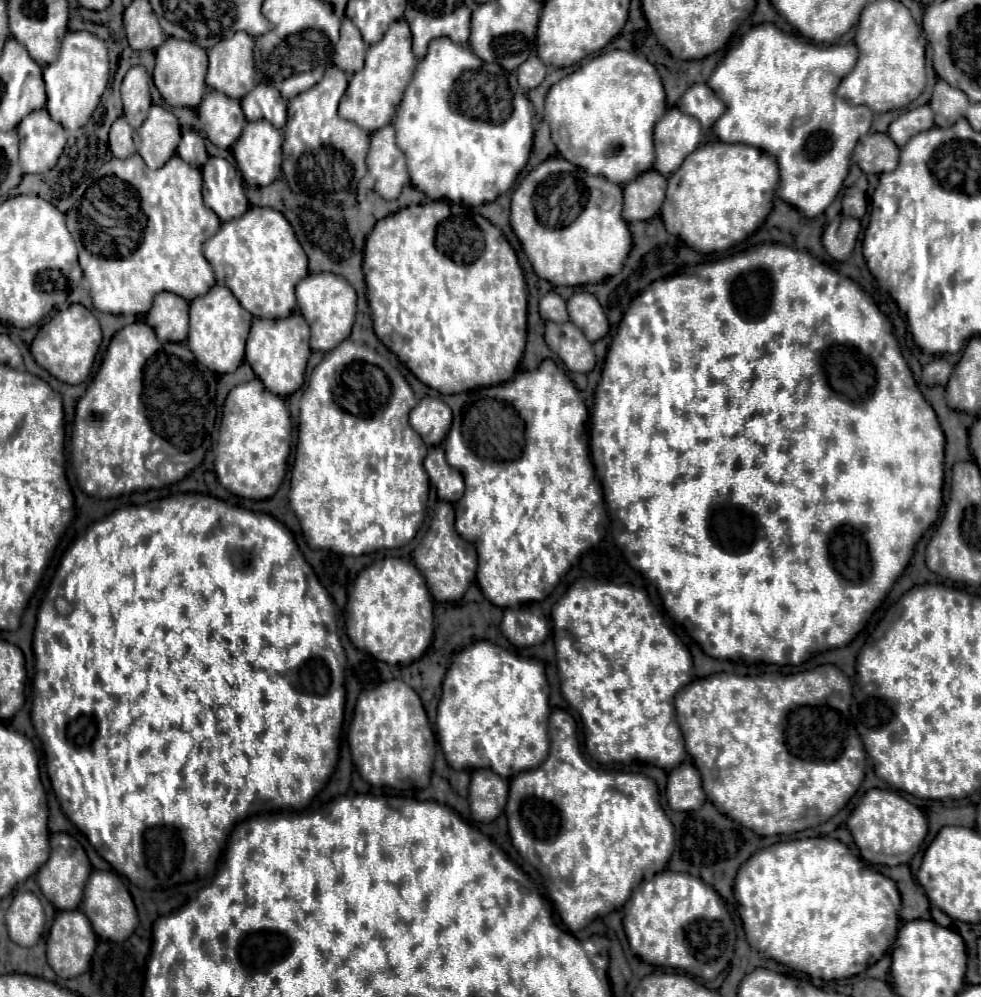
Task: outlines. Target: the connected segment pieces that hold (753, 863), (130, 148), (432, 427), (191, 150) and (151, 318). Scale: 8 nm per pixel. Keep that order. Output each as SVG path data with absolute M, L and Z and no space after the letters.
M828 836L779 842L755 852L741 864L733 890L749 946L811 978L841 980L861 974L889 950L897 936L901 908L897 884L853 856L841 840Z
M117 118L111 126L109 132L109 148L115 158L129 158L135 154L135 144L133 144L133 128L123 120Z
M425 396L409 416L409 424L423 438L425 444L435 446L447 436L451 426L451 408L433 396Z
M187 128L183 130L181 142L177 146L177 154L191 166L201 168L207 162L207 150L205 150L205 140L201 134L197 134L195 130Z
M161 292L147 312L147 324L155 328L161 342L183 342L187 338L189 302L177 294Z

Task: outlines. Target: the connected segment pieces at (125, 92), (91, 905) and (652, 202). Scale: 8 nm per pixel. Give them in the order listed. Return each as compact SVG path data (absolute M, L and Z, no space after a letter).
M135 66L125 74L121 84L121 98L125 112L123 116L137 130L147 116L147 108L151 106L149 76L143 66Z
M103 870L91 872L91 876L85 884L85 896L83 896L81 908L83 908L85 916L91 920L95 934L103 940L127 940L127 936L133 934L133 930L139 922L131 894L115 872L103 872Z
M649 170L643 172L637 180L627 184L623 188L623 218L627 222L631 220L649 220L653 218L665 198L665 188L667 188L667 178L659 176L659 172Z

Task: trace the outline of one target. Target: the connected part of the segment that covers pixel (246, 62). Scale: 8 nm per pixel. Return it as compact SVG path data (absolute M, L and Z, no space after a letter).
M235 32L209 50L209 68L205 82L231 96L243 98L255 86L253 38L247 32Z

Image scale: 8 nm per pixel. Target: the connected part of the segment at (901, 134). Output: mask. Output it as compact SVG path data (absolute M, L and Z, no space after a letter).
M925 104L925 106L919 106L919 108L913 108L913 110L899 114L899 118L893 120L889 126L889 136L899 148L903 148L911 136L915 136L923 130L929 130L933 126L935 126L933 112Z

